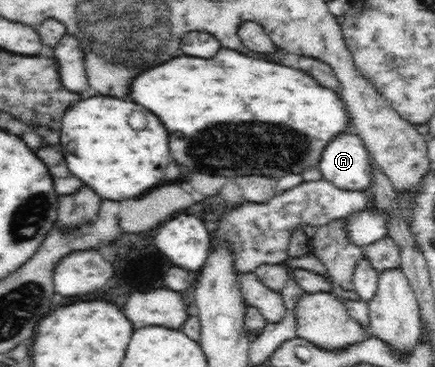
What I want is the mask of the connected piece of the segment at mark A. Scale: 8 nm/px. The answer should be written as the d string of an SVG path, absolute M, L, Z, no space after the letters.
M340 132L324 148L320 156L320 172L336 188L365 190L370 193L371 161L371 156L358 135Z

